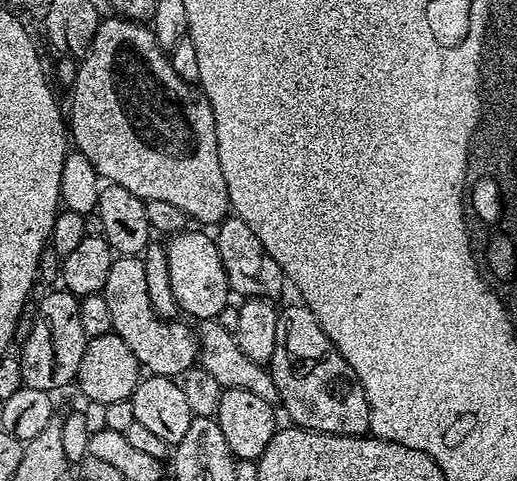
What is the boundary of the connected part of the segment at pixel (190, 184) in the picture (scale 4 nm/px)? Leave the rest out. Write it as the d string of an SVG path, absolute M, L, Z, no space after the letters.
M109 16L102 21L97 29L93 47L84 58L80 59L77 79L73 82L73 111L68 111L67 122L71 127L71 142L76 153L87 156L98 174L106 183L127 188L127 192L135 192L135 196L151 200L167 200L167 204L175 204L175 208L183 208L194 223L213 222L220 224L230 217L231 207L227 196L227 180L223 180L223 168L219 168L219 148L215 136L215 116L211 104L192 81L184 82L181 74L169 63L170 55L159 48L159 40L155 40L152 29L148 25L132 22L120 16Z

